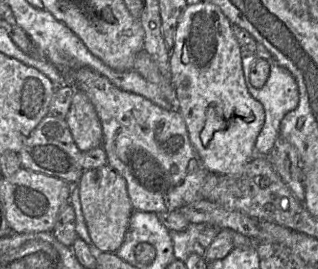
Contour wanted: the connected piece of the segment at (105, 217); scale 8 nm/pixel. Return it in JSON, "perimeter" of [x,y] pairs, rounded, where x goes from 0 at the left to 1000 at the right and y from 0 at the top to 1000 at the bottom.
{"perimeter":[[[340,610],[264,632],[245,677],[258,792],[302,929],[362,941],[393,892],[418,770],[393,665]]]}

